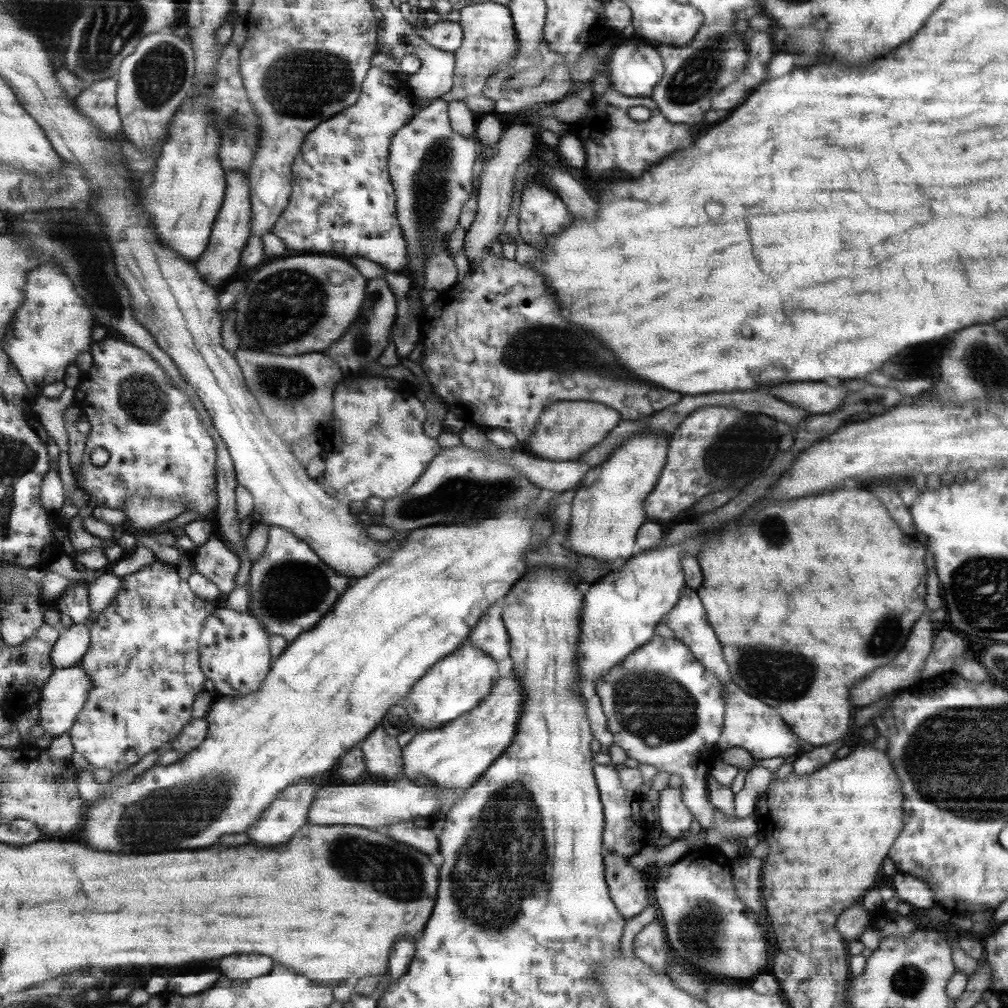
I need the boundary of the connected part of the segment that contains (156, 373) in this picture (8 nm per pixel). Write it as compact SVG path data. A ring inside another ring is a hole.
M106 338L95 341L91 347L90 353L93 355L94 363L89 374L83 375L79 384L81 391L77 391L77 401L74 406L81 409L84 417L92 424L92 431L88 434L87 449L84 454L82 464L82 481L85 492L95 495L98 500L97 506L110 507L116 510L124 511L124 500L132 494L145 495L146 497L172 498L173 500L182 500L188 502L189 512L203 515L206 520L216 521L218 517L218 442L211 434L211 431L202 422L200 410L194 407L192 398L183 390L179 390L179 386L171 380L171 376L159 366L159 361L146 350L138 347L135 343L129 342L127 339L117 340L117 338ZM95 448L103 448L108 451L109 460L102 466L98 467L91 463L91 454Z

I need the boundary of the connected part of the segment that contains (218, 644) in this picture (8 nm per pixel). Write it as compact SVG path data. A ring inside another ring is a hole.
M225 605L206 618L199 637L199 652L203 672L213 682L216 697L240 697L262 688L275 661L270 635L262 620L249 609L240 612Z

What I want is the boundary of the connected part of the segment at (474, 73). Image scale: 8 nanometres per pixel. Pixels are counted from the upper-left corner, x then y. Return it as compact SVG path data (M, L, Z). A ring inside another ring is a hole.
M492 1L468 3L460 9L460 16L459 23L464 33L464 40L456 52L456 75L453 90L449 94L445 94L443 100L460 100L466 102L475 114L479 113L482 116L494 114L495 101L491 100L483 92L483 89L486 88L490 76L501 71L503 67L506 67L516 57L518 48L520 47L511 9L508 5Z

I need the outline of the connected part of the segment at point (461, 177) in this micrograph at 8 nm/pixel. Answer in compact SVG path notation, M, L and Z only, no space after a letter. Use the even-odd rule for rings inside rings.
M436 99L431 105L419 110L414 119L395 135L390 148L389 166L398 198L398 217L403 228L403 237L407 240L409 266L406 272L410 276L415 276L419 270L426 272L425 264L431 259L435 245L447 244L449 237L460 225L462 210L472 196L473 190L478 189L473 187L473 174L475 174L475 162L479 158L479 149L477 140L463 137L454 129L448 102L441 99Z

